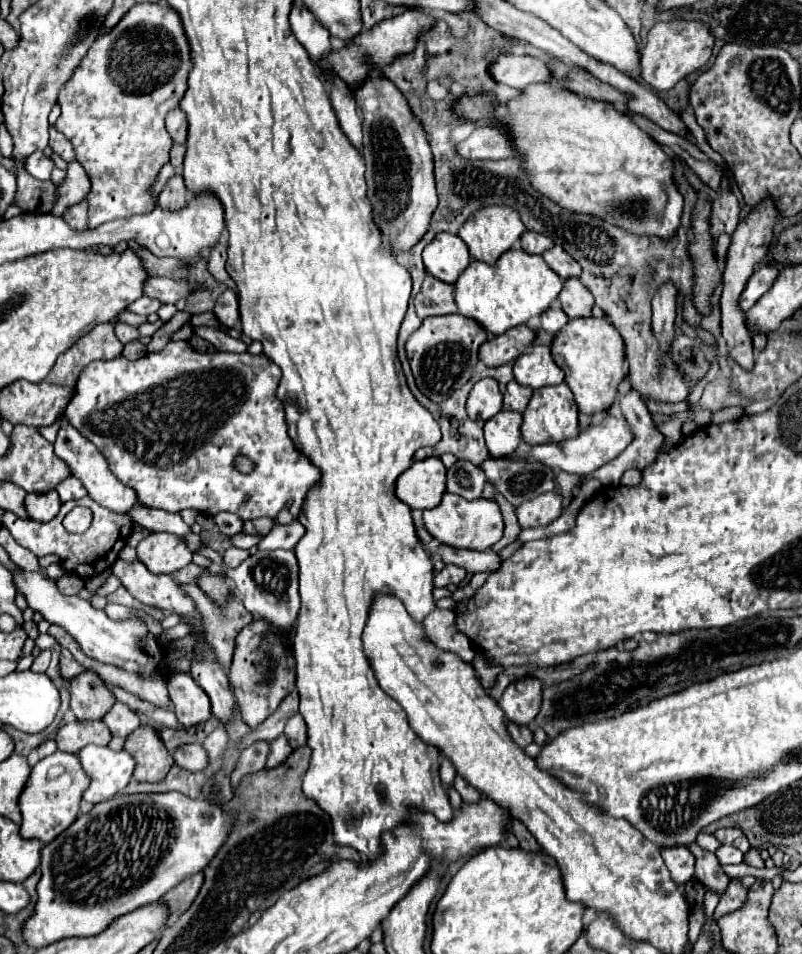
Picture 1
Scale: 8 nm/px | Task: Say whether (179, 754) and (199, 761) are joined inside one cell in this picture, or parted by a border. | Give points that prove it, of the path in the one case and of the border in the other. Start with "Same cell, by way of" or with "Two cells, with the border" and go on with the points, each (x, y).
Same cell, by way of (188, 761)

